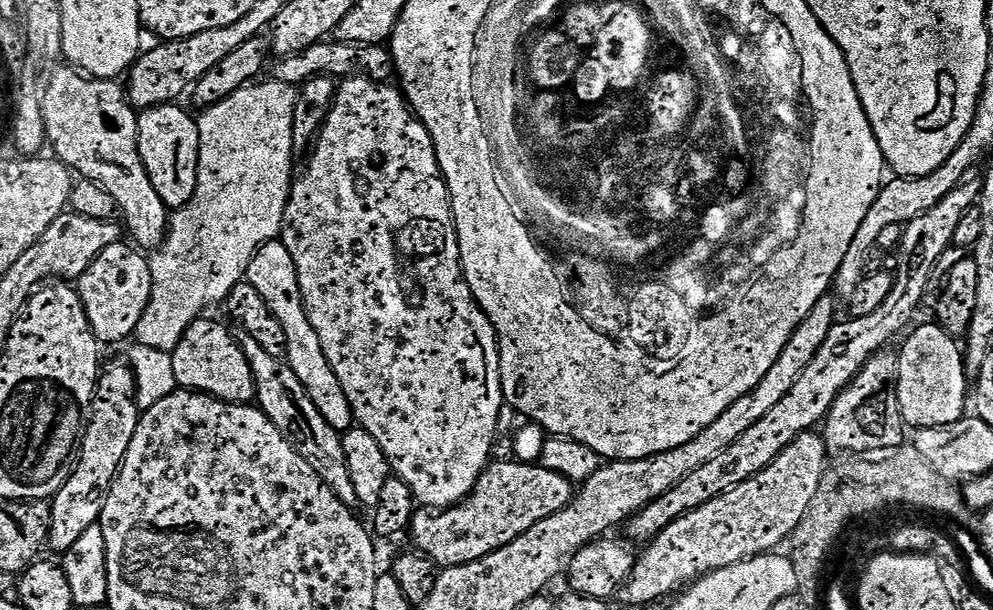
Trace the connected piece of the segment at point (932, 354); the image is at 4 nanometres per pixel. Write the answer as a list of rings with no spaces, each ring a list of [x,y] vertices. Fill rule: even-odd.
[[[929,322],[915,328],[907,333],[908,341],[900,352],[900,365],[894,377],[900,414],[905,425],[916,430],[946,427],[966,416],[964,403],[970,400],[970,386],[966,384],[966,356],[961,345],[959,348],[956,345],[959,343],[939,324]]]

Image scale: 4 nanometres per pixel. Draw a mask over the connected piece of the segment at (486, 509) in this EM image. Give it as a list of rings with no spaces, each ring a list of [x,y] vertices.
[[[515,458],[500,460],[489,463],[484,472],[481,473],[477,482],[472,487],[471,494],[459,504],[443,510],[416,510],[412,513],[410,523],[410,533],[415,551],[422,556],[427,556],[429,560],[441,569],[453,568],[474,562],[526,534],[530,526],[542,522],[542,518],[550,518],[550,514],[558,514],[558,510],[565,508],[574,495],[573,481],[560,472],[552,472],[536,462],[521,462]]]

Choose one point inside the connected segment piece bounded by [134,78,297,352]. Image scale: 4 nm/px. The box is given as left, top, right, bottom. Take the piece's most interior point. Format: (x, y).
(245, 176)

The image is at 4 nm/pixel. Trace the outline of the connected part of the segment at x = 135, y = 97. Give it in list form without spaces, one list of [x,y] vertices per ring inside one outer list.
[[[240,19],[230,26],[202,31],[186,39],[165,41],[150,52],[145,51],[132,65],[128,74],[130,80],[128,84],[126,83],[126,95],[130,105],[143,110],[177,101],[177,97],[184,90],[186,92],[191,89],[207,70],[213,69],[231,51],[250,40],[248,28],[244,28],[244,22]]]

